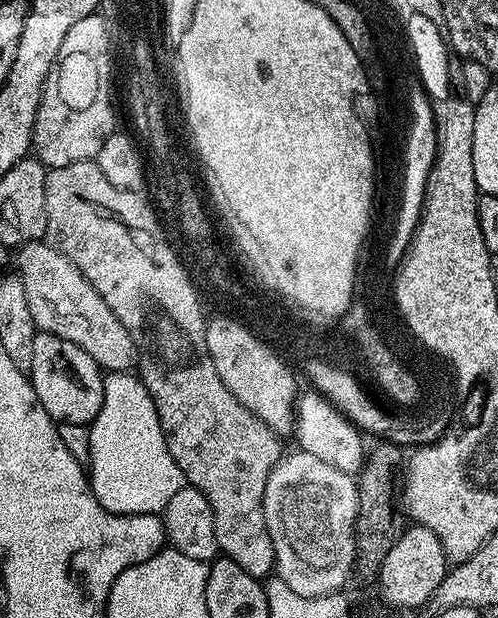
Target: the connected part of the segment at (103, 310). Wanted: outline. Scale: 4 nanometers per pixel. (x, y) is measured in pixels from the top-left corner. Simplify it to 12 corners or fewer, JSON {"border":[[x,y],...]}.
{"border":[[45,240],[16,272],[41,332],[76,343],[112,373],[138,346],[112,307]]}

